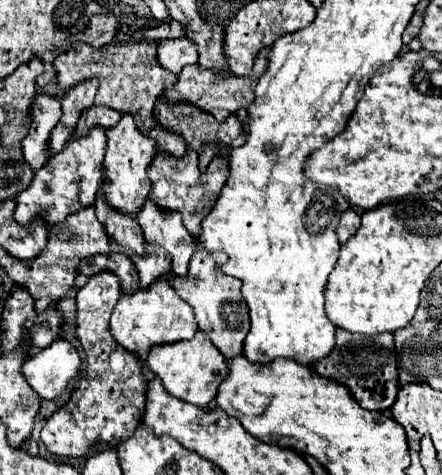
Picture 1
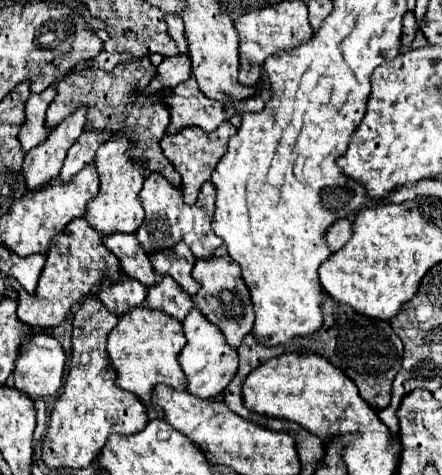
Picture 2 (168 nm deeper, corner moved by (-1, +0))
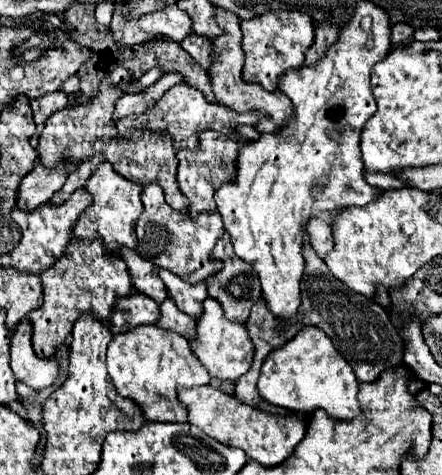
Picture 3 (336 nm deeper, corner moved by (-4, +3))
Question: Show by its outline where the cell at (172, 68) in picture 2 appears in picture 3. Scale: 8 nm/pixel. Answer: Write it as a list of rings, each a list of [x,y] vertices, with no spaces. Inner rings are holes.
[[[165,73],[161,75],[161,79],[157,79],[151,87],[147,87],[141,93],[131,93],[131,95],[123,95],[117,105],[115,105],[115,113],[113,119],[123,119],[127,115],[139,115],[145,109],[149,109],[155,101],[159,101],[159,97],[175,83],[181,83],[181,73]]]

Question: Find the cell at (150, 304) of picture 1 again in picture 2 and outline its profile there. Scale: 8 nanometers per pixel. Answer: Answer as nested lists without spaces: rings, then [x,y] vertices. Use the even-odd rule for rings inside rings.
[[[138,306],[120,318],[118,326],[108,336],[108,356],[110,364],[116,370],[116,386],[136,394],[148,408],[152,408],[158,418],[164,418],[164,412],[152,404],[152,390],[158,384],[168,384],[172,388],[186,388],[188,380],[178,364],[178,354],[184,348],[186,338],[182,324],[162,312],[154,312],[146,306]]]

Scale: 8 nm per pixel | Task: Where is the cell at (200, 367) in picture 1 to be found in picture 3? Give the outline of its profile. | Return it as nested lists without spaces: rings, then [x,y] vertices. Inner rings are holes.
[[[207,297],[203,301],[203,313],[197,319],[197,337],[191,339],[189,345],[193,349],[193,355],[209,371],[209,375],[219,381],[239,379],[243,373],[247,373],[247,369],[251,367],[251,361],[253,361],[253,345],[247,335],[245,325],[227,321],[223,317],[223,309],[219,309],[219,303],[211,297]]]

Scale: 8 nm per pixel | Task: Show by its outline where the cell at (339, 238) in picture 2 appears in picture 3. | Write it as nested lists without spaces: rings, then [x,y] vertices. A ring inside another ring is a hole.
[[[321,219],[311,221],[311,225],[307,225],[307,233],[309,233],[309,241],[311,247],[317,251],[319,257],[327,255],[333,249],[333,227]]]

